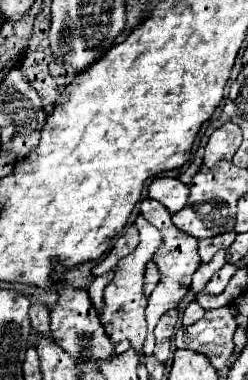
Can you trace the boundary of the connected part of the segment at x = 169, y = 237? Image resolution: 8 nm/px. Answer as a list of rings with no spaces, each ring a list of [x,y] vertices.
[[[144,199],[142,205],[140,205],[140,213],[144,215],[146,221],[150,221],[154,227],[160,229],[162,233],[162,247],[154,253],[154,263],[158,265],[158,271],[160,271],[160,281],[156,285],[156,289],[152,291],[152,295],[148,297],[148,304],[145,309],[146,321],[148,321],[148,337],[144,343],[144,353],[146,355],[152,355],[154,351],[154,327],[158,323],[158,319],[172,307],[176,307],[180,303],[180,299],[188,293],[190,289],[190,281],[192,281],[192,275],[194,271],[200,267],[200,255],[198,255],[198,247],[196,247],[196,239],[192,239],[190,235],[184,235],[184,231],[180,231],[174,223],[172,223],[172,215],[170,211],[154,201],[154,199]]]

